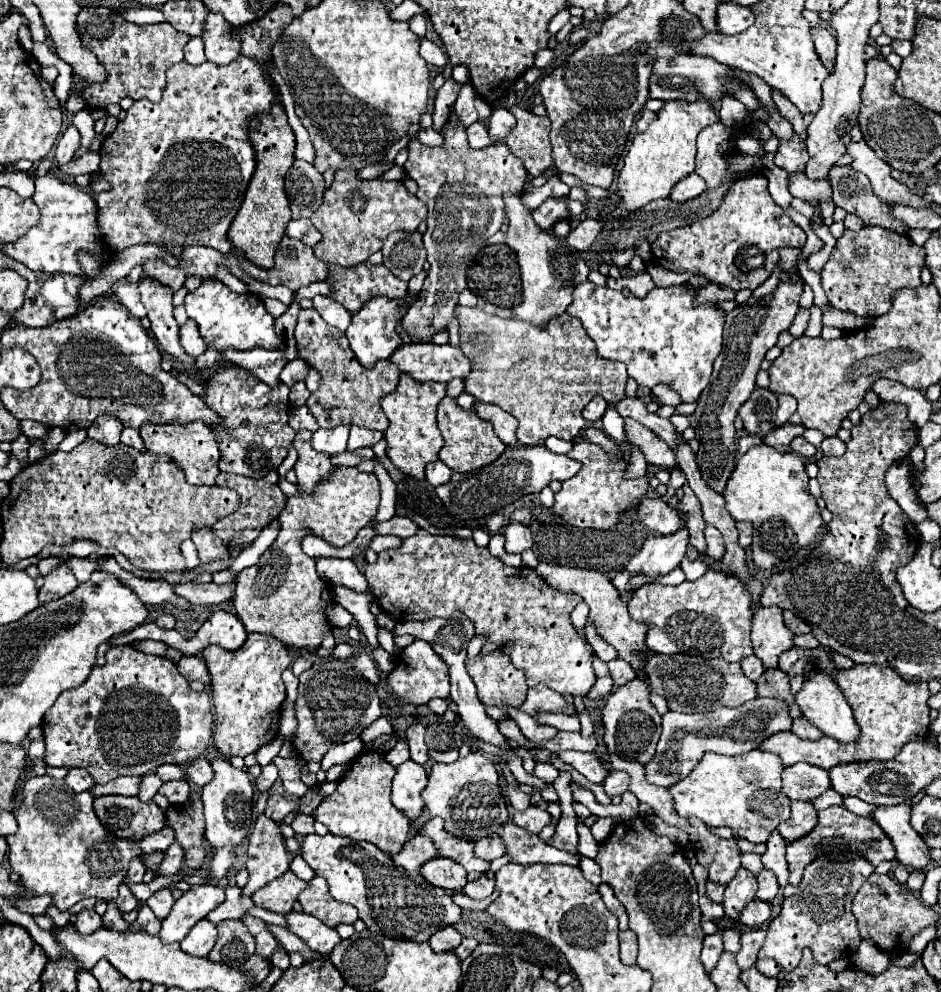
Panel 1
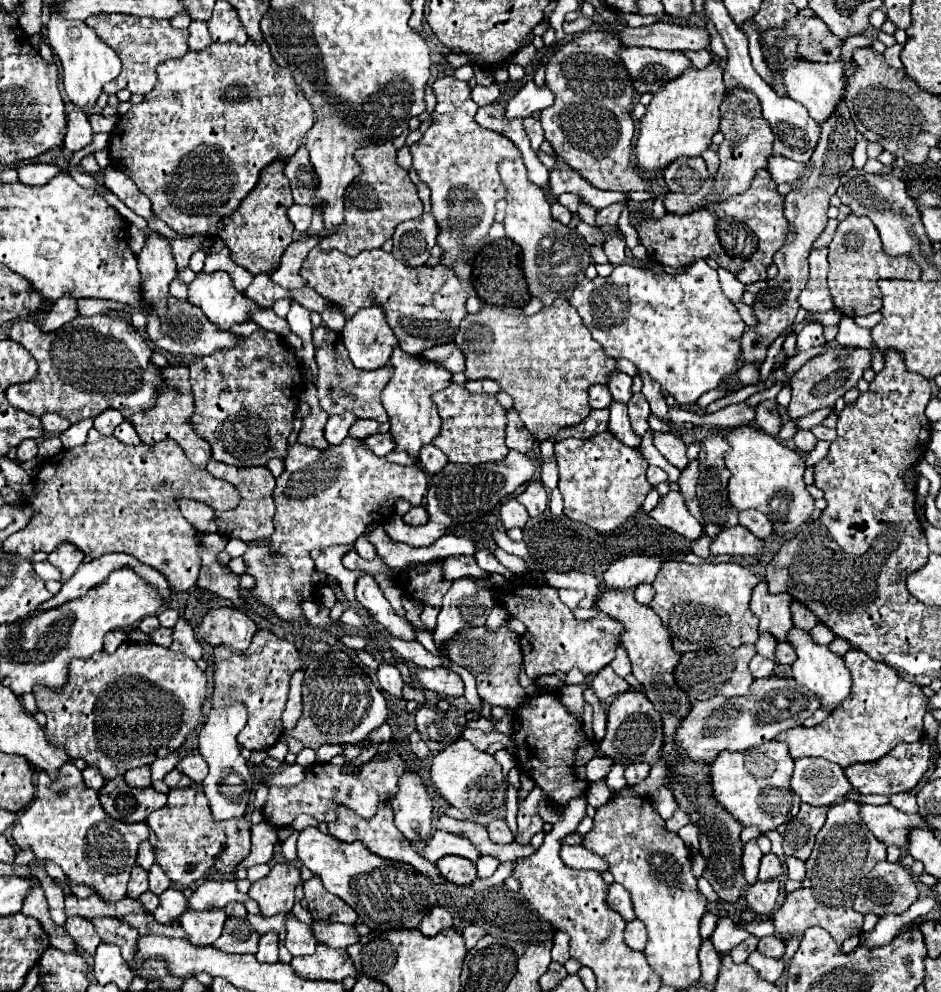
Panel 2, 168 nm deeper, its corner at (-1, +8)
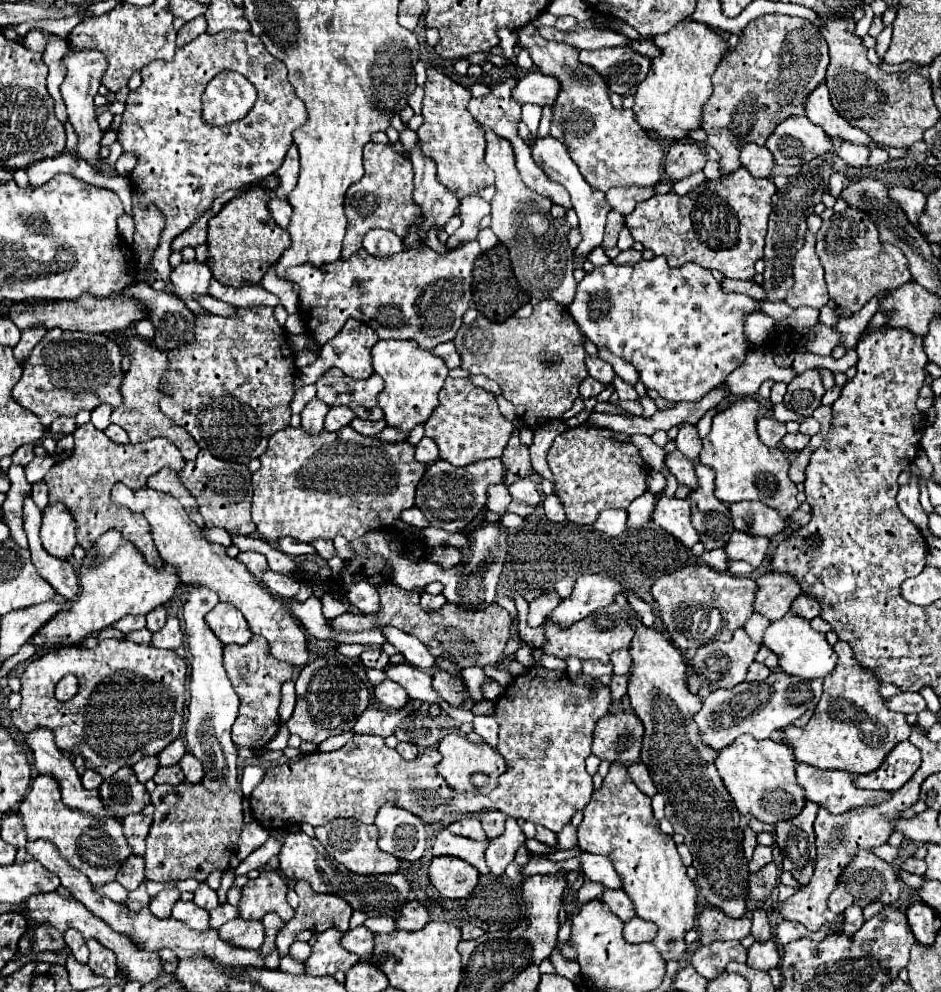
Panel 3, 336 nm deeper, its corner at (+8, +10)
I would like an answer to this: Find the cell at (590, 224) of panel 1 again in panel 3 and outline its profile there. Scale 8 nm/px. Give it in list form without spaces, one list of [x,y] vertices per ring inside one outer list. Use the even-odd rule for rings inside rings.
[[[631,186],[631,188],[611,188],[605,198],[611,206],[613,212],[619,212],[619,214],[629,214],[637,202],[641,200],[647,200],[653,196],[653,188],[637,188],[637,186]]]

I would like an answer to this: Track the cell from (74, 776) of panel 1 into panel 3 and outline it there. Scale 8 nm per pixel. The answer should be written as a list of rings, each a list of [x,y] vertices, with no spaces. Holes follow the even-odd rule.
[[[85,770],[85,774],[81,776],[81,780],[83,780],[85,790],[95,790],[95,788],[99,788],[101,782],[103,782],[103,778],[101,778],[95,770]]]

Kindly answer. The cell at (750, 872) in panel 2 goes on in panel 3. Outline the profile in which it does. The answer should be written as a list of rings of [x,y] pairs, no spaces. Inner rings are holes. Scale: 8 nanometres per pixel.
[[[747,826],[745,830],[745,838],[743,838],[743,852],[745,852],[745,858],[749,860],[751,858],[751,854],[753,854],[753,850],[755,850],[755,846],[757,846],[757,836],[755,836],[755,832]]]

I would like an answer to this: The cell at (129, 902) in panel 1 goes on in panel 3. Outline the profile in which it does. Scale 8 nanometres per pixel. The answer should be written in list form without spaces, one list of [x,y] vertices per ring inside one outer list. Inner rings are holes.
[[[131,854],[131,856],[125,860],[125,864],[121,866],[121,870],[119,870],[119,874],[117,874],[117,882],[119,882],[125,890],[135,890],[135,888],[145,880],[143,868],[145,868],[143,858]]]

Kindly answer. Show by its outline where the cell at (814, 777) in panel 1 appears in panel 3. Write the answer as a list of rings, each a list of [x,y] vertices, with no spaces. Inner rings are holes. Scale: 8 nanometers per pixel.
[[[795,764],[797,782],[805,790],[805,798],[827,808],[833,814],[847,812],[865,804],[879,804],[889,798],[883,790],[859,790],[855,788],[853,776],[843,770],[821,770],[809,764]]]

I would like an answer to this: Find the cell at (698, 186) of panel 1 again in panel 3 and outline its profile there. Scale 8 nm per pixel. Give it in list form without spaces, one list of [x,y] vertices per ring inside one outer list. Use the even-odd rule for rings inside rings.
[[[673,142],[665,154],[665,176],[671,182],[683,180],[687,176],[703,170],[707,154],[695,142]]]

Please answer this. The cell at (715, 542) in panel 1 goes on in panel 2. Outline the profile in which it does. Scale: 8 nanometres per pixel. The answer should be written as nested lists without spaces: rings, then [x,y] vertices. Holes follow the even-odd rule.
[[[734,526],[734,528],[726,528],[726,532],[722,532],[722,536],[718,536],[718,540],[712,542],[710,552],[714,556],[718,554],[760,556],[766,550],[764,550],[764,540],[750,534],[750,530],[746,530],[744,526]]]

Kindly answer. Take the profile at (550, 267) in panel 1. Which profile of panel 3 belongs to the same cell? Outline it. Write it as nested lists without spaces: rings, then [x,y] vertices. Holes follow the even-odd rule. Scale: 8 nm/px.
[[[485,130],[487,152],[485,162],[495,172],[495,196],[491,200],[491,230],[507,246],[513,274],[519,280],[519,286],[537,300],[553,298],[561,306],[569,306],[575,294],[575,252],[569,248],[567,230],[569,226],[551,216],[551,202],[533,192],[521,180],[515,168],[515,156],[509,142],[499,138],[493,130]]]

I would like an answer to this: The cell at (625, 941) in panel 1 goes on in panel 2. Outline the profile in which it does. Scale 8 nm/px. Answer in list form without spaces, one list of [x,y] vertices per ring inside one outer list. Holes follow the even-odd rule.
[[[640,920],[628,922],[624,936],[626,936],[626,944],[628,944],[630,948],[636,948],[636,950],[644,950],[644,948],[646,948],[648,934],[646,934],[646,926],[644,926]]]

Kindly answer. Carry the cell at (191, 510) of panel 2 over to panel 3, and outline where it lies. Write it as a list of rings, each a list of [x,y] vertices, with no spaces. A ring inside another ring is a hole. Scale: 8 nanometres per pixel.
[[[163,468],[163,470],[159,470],[157,474],[153,474],[147,480],[147,486],[153,488],[153,490],[159,490],[159,492],[167,492],[173,498],[177,498],[183,504],[183,508],[187,510],[187,514],[191,516],[191,520],[199,528],[205,528],[205,522],[201,518],[201,512],[197,510],[197,500],[189,496],[189,490],[185,490],[185,486],[181,486],[181,480],[179,480],[177,472],[173,472],[169,468]]]

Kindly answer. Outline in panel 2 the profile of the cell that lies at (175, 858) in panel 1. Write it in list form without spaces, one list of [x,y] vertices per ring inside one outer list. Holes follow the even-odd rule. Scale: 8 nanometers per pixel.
[[[156,864],[150,868],[150,892],[160,896],[166,888],[170,888],[170,878],[156,868]]]

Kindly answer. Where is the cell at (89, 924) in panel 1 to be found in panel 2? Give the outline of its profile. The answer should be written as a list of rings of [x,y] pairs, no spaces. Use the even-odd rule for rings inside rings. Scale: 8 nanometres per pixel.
[[[70,916],[64,924],[66,932],[72,936],[72,940],[90,956],[96,954],[96,948],[100,944],[100,936],[96,934],[96,928],[90,926],[90,920],[80,916]]]

